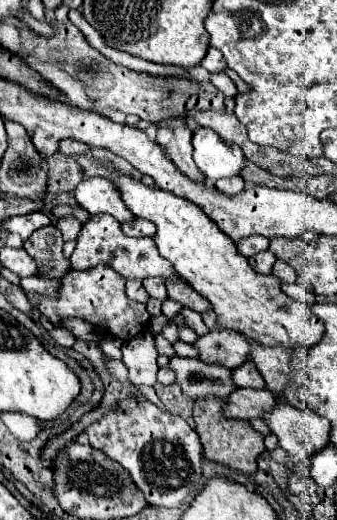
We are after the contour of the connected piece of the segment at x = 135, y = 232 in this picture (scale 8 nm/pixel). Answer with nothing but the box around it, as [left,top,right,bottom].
[122,218,154,236]

